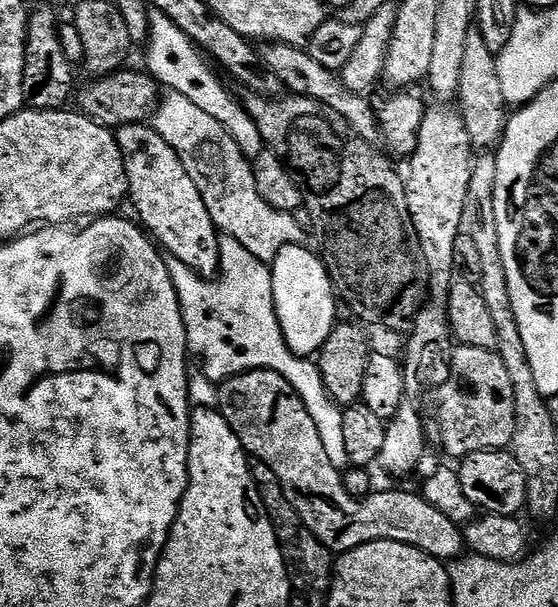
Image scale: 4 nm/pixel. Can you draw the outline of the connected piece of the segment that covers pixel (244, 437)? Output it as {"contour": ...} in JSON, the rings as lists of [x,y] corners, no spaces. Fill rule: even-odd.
{"contour":[[[255,368],[251,372],[242,372],[240,376],[230,376],[228,380],[219,384],[219,407],[217,409],[229,422],[233,434],[241,442],[241,446],[248,457],[265,462],[273,474],[277,474],[277,482],[285,490],[285,498],[301,514],[301,522],[313,530],[313,534],[333,554],[351,552],[357,546],[365,546],[374,540],[388,540],[401,542],[405,546],[413,546],[425,554],[444,562],[458,560],[464,555],[465,541],[463,528],[458,524],[449,522],[441,510],[429,506],[425,498],[418,491],[415,492],[379,492],[376,496],[367,496],[358,500],[351,496],[349,489],[343,485],[340,469],[329,462],[329,454],[321,443],[321,434],[317,434],[317,425],[313,418],[309,418],[309,410],[305,410],[305,402],[281,378],[281,374],[270,372],[268,368]]]}

